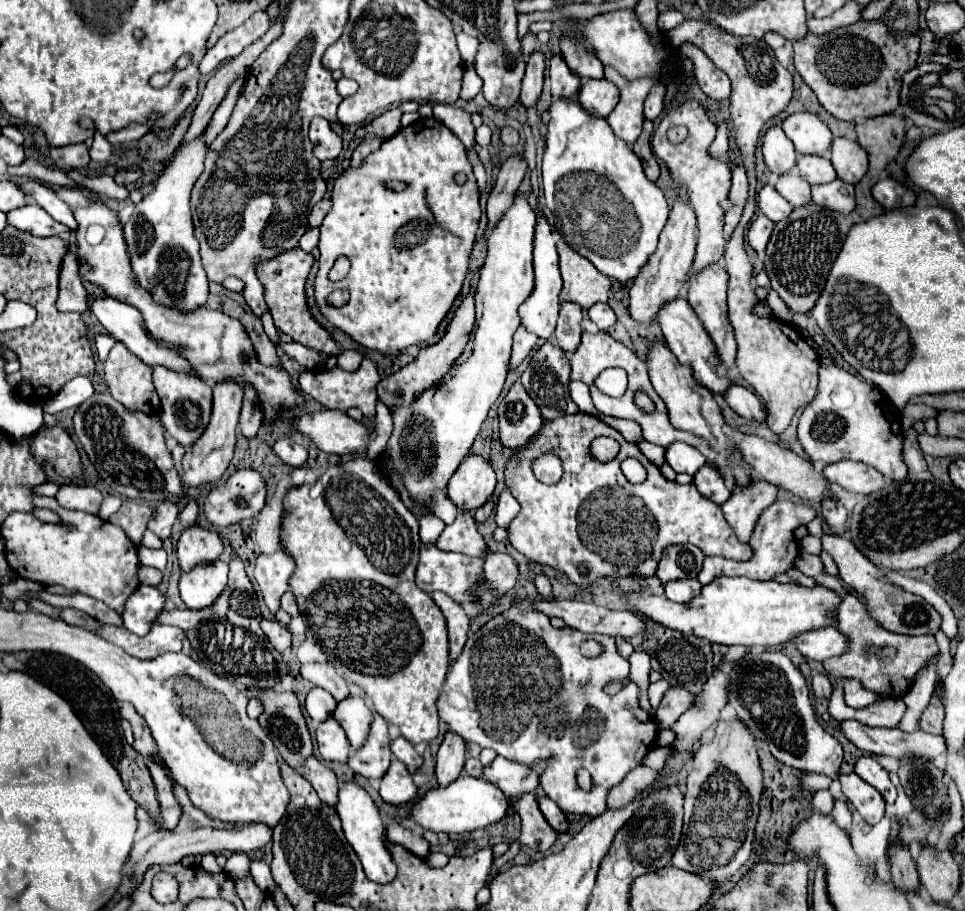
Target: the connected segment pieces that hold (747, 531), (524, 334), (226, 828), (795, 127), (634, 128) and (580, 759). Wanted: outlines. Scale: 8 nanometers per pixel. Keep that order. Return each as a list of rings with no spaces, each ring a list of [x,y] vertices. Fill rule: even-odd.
[[[756,481],[744,489],[732,491],[730,499],[722,505],[722,511],[740,541],[748,543],[758,517],[768,505],[776,501],[776,495],[778,489],[766,481]]]
[[[518,327],[516,335],[514,335],[514,349],[512,349],[512,359],[510,359],[510,371],[514,371],[532,351],[532,347],[536,345],[538,337],[536,335],[528,335],[528,331],[524,327]]]
[[[172,781],[174,787],[174,797],[176,801],[182,805],[182,817],[178,827],[174,827],[172,831],[154,831],[152,835],[140,839],[138,843],[134,843],[132,853],[130,853],[130,861],[128,861],[128,871],[132,873],[132,879],[136,879],[138,883],[142,881],[148,865],[154,863],[176,863],[188,855],[202,855],[202,853],[220,853],[220,851],[232,851],[232,853],[250,853],[250,851],[258,851],[264,849],[270,841],[272,841],[272,827],[264,825],[264,823],[244,823],[244,825],[228,825],[224,821],[216,821],[214,817],[208,817],[206,813],[200,813],[200,809],[196,809],[188,797],[188,791],[178,785],[176,781]]]
[[[794,113],[784,123],[786,137],[794,143],[800,155],[828,155],[832,133],[814,113]]]
[[[604,67],[604,75],[620,91],[620,101],[618,101],[616,109],[608,115],[606,121],[612,127],[616,137],[620,137],[628,145],[632,145],[638,139],[638,135],[642,131],[642,123],[644,123],[642,103],[656,81],[652,77],[644,77],[640,81],[630,83],[612,67]]]
[[[510,607],[468,637],[460,657],[450,665],[446,675],[438,699],[438,715],[450,727],[450,731],[458,733],[466,743],[490,747],[506,759],[532,765],[552,755],[546,771],[540,777],[540,785],[544,787],[546,795],[566,813],[596,817],[606,811],[608,789],[616,787],[632,769],[642,765],[648,751],[656,749],[658,723],[640,707],[640,687],[636,683],[630,681],[618,695],[604,693],[606,683],[618,677],[628,677],[630,673],[630,663],[618,653],[614,639],[598,633],[592,635],[592,639],[602,645],[602,653],[592,659],[580,655],[580,643],[584,639],[588,639],[588,635],[580,633],[578,629],[552,627],[544,613]],[[580,767],[590,771],[590,791],[580,789],[576,781],[576,771]]]

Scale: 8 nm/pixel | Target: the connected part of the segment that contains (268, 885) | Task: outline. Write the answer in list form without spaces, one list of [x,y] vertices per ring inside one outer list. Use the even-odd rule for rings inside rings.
[[[263,861],[251,862],[250,873],[255,884],[262,891],[273,892],[276,889],[277,885],[272,877],[270,866],[265,862]]]

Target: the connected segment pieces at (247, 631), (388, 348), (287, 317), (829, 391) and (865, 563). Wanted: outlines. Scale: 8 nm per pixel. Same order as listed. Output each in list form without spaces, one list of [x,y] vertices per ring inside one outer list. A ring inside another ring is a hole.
[[[238,557],[232,559],[228,585],[214,601],[214,605],[200,611],[162,611],[162,615],[156,621],[184,629],[188,641],[192,643],[192,649],[198,655],[198,661],[206,669],[236,685],[244,685],[248,689],[268,689],[268,683],[274,685],[280,679],[282,653],[278,653],[272,647],[272,643],[260,629],[262,613],[256,601],[256,591],[250,579],[246,577],[244,563]]]
[[[434,117],[418,119],[416,123],[402,127],[396,135],[386,139],[380,149],[370,153],[362,165],[348,167],[332,187],[330,195],[332,207],[320,225],[320,259],[318,259],[318,273],[314,281],[314,301],[318,311],[340,331],[350,335],[352,341],[360,343],[366,349],[378,351],[382,355],[398,355],[400,351],[408,349],[410,345],[428,343],[442,319],[448,315],[454,299],[462,291],[462,283],[468,275],[470,255],[474,247],[474,239],[481,219],[480,195],[477,181],[472,175],[472,165],[466,159],[466,149],[462,141],[440,121]],[[462,171],[466,173],[467,181],[458,185],[452,177]],[[386,181],[406,181],[408,189],[402,193],[392,191]],[[344,255],[350,261],[350,271],[340,281],[330,281],[328,271],[332,269],[334,261]],[[334,289],[348,289],[350,301],[344,307],[328,307],[326,295]]]
[[[300,247],[290,249],[278,257],[274,257],[272,261],[260,263],[258,265],[258,279],[264,285],[264,297],[266,303],[270,307],[270,313],[274,317],[274,325],[278,327],[278,331],[282,331],[284,335],[288,335],[292,341],[302,343],[310,349],[316,349],[324,355],[338,355],[340,347],[332,341],[332,337],[314,321],[314,317],[308,311],[306,305],[306,295],[304,295],[304,287],[306,287],[306,277],[312,269],[312,255],[302,251]]]
[[[820,365],[820,385],[816,399],[802,411],[798,423],[798,439],[806,455],[814,463],[838,463],[844,459],[862,461],[878,469],[892,481],[902,481],[908,467],[902,461],[902,429],[896,407],[884,397],[876,385],[870,385],[856,375],[836,365]]]
[[[824,535],[822,537],[822,547],[824,551],[828,551],[834,561],[838,563],[838,571],[840,577],[846,585],[854,587],[856,593],[862,593],[868,601],[868,611],[870,615],[888,631],[892,633],[902,633],[902,635],[934,635],[940,629],[940,613],[926,603],[922,597],[912,595],[900,587],[894,587],[886,581],[882,581],[882,571],[872,565],[872,561],[868,561],[868,557],[864,557],[856,545],[852,545],[850,539],[838,537],[838,535]]]

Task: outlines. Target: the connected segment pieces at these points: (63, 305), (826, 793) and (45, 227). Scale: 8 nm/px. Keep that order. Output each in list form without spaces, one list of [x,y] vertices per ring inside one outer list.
[[[72,251],[66,253],[62,273],[60,273],[58,309],[60,311],[76,311],[76,313],[86,313],[86,309],[88,309],[88,293],[80,281],[78,263],[76,263]]]
[[[828,789],[819,790],[813,795],[810,807],[822,815],[829,815],[834,808],[834,796]]]
[[[30,203],[26,207],[10,211],[8,213],[8,223],[14,225],[16,229],[20,229],[20,231],[28,231],[28,233],[38,235],[38,237],[50,237],[50,235],[70,233],[70,229],[66,225],[60,225],[58,221],[54,221],[36,203]]]

